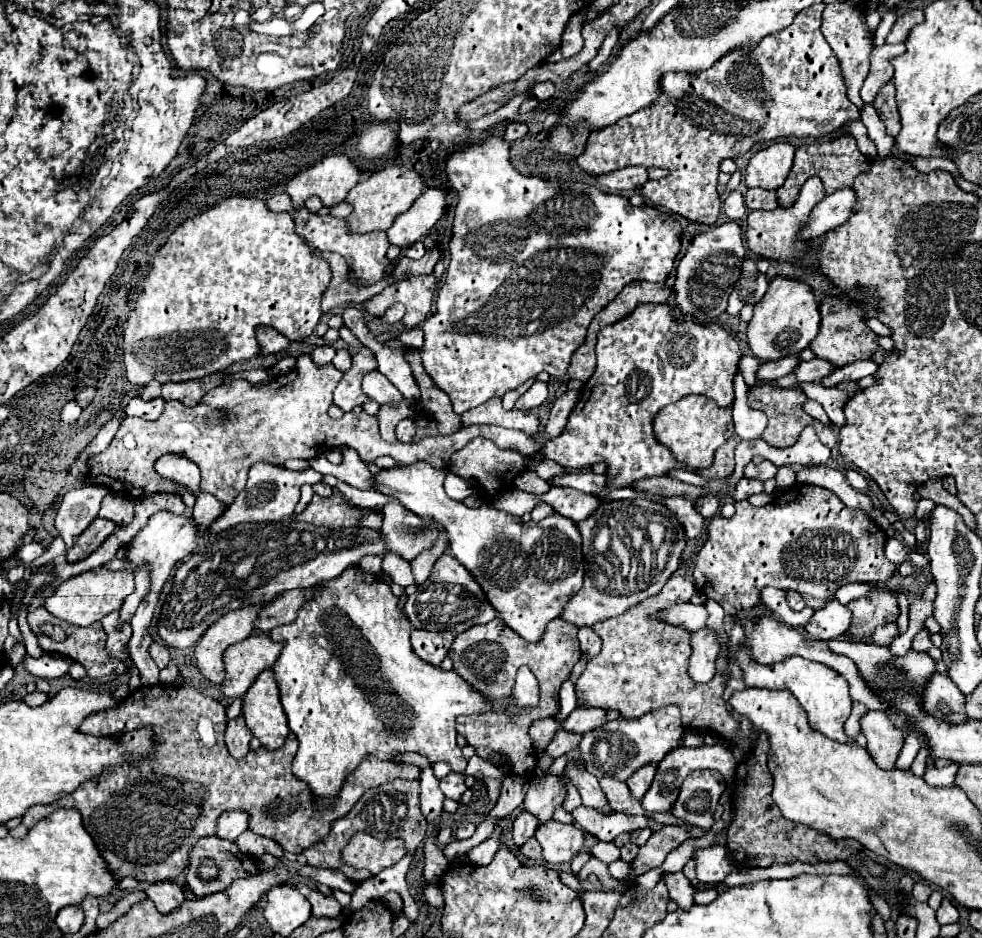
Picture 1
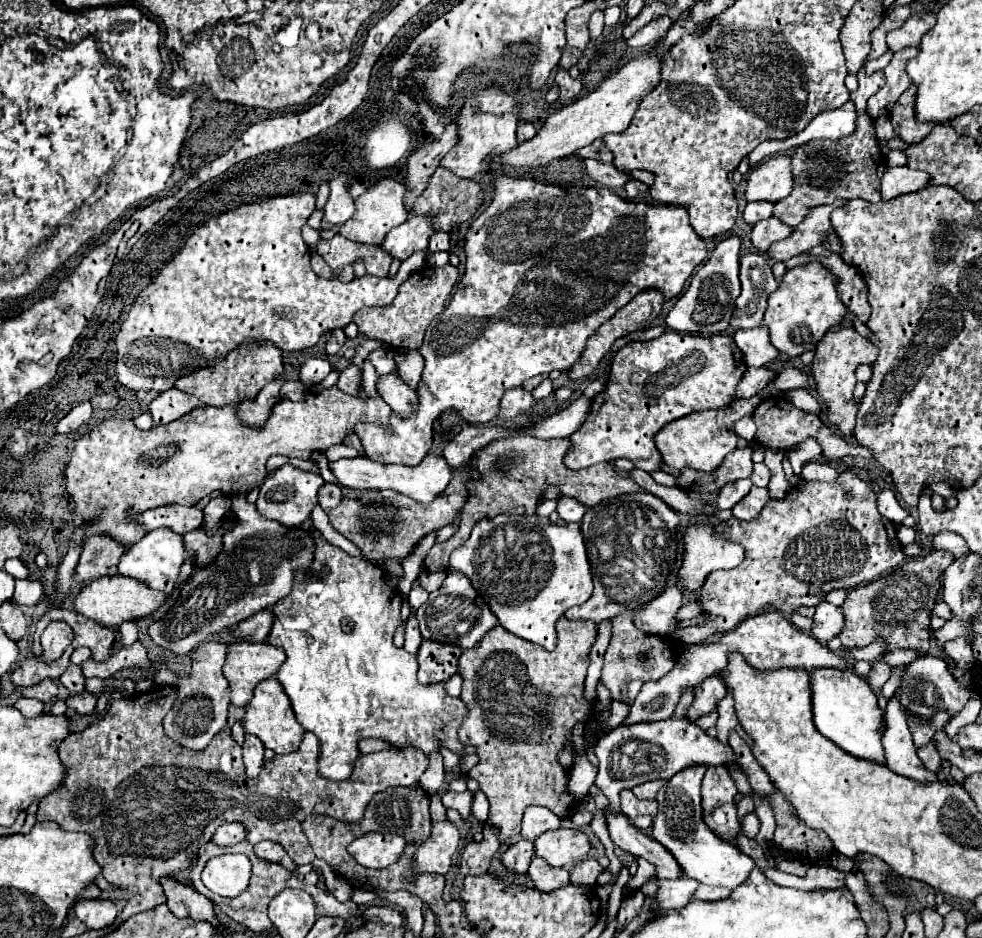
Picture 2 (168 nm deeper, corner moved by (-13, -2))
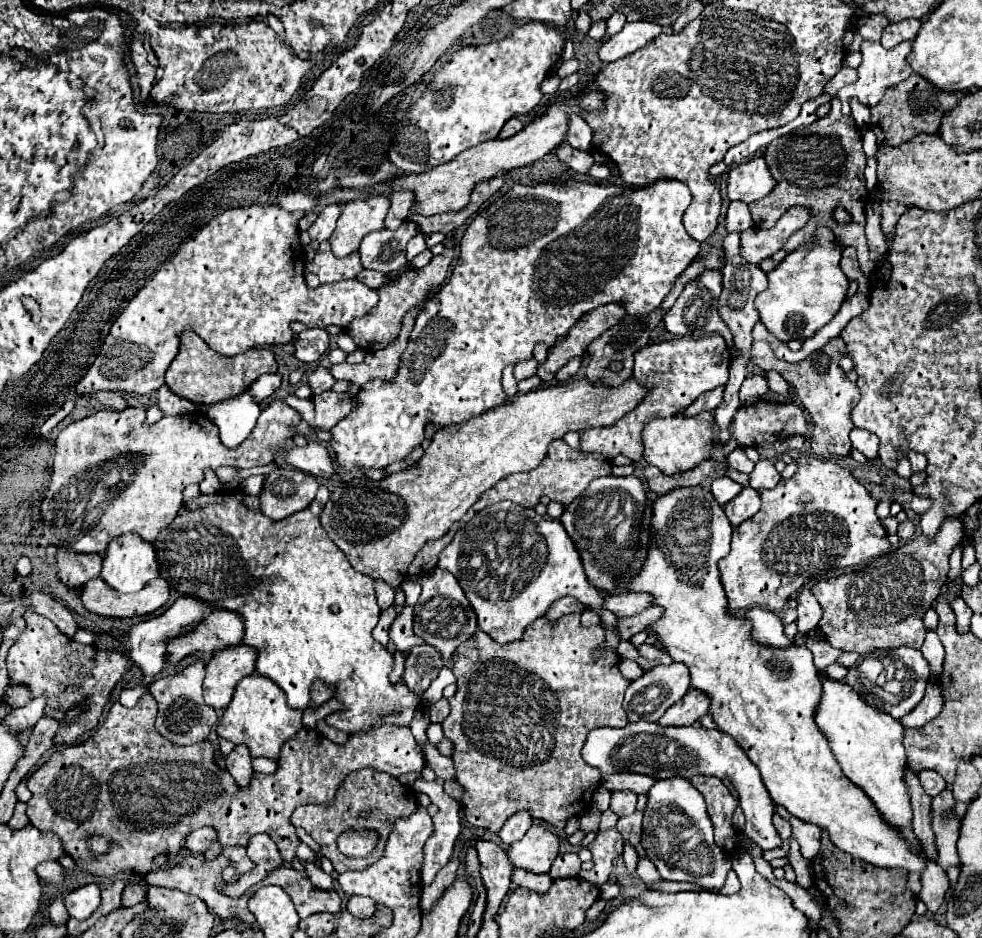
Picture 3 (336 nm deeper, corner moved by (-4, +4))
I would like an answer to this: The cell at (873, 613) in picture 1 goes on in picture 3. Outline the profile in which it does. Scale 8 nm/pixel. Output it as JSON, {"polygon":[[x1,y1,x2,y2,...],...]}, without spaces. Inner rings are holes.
{"polygon":[[947,518,933,538,919,534,913,540,909,540,905,546,901,546,881,558,871,560,865,568,817,582,811,588,811,592,815,594,819,604,823,606,823,618,819,622,819,630,823,632,825,640,833,648,855,650,865,656,873,654,875,650,895,650,899,646,909,646,909,648,919,650,925,640,925,634,927,634,927,628,923,624,923,616,933,606,933,602,937,600,937,596,941,592,941,586,947,580,949,556,959,542,963,542,961,522]]}

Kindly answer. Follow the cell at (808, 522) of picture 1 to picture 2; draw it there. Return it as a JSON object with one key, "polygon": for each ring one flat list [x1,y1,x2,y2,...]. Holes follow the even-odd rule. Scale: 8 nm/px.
{"polygon":[[840,472,838,484,822,484,818,480,800,480,782,500,770,500,758,518,742,522,730,518,718,528,720,536,738,542,746,550,746,558,738,568,714,570,708,574,706,584,700,588,702,614,708,616,706,622,674,632,680,644,698,644,700,640,716,634,730,632,742,620,754,616,756,612,782,612,792,614,800,606,818,606,820,596,836,588,856,588,878,580,886,572,898,568,904,562,902,546,896,536,896,526,878,512,876,494,852,472]]}

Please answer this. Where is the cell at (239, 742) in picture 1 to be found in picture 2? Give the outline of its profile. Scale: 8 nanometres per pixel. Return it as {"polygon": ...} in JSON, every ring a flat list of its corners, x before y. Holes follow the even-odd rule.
{"polygon":[[246,736,244,744,242,744,242,756,244,756,244,766,246,766,248,778,256,778,262,770,262,764,264,764,262,742,256,740,256,736]]}

